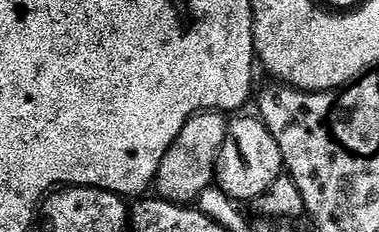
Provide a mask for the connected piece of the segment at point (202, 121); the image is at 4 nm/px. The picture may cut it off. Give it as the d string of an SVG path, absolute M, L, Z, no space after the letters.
M220 112L196 114L178 132L174 144L162 156L162 164L156 173L154 190L159 197L167 202L192 204L199 199L203 190L209 189L214 182L216 160L222 148L222 140L226 138L229 119Z

